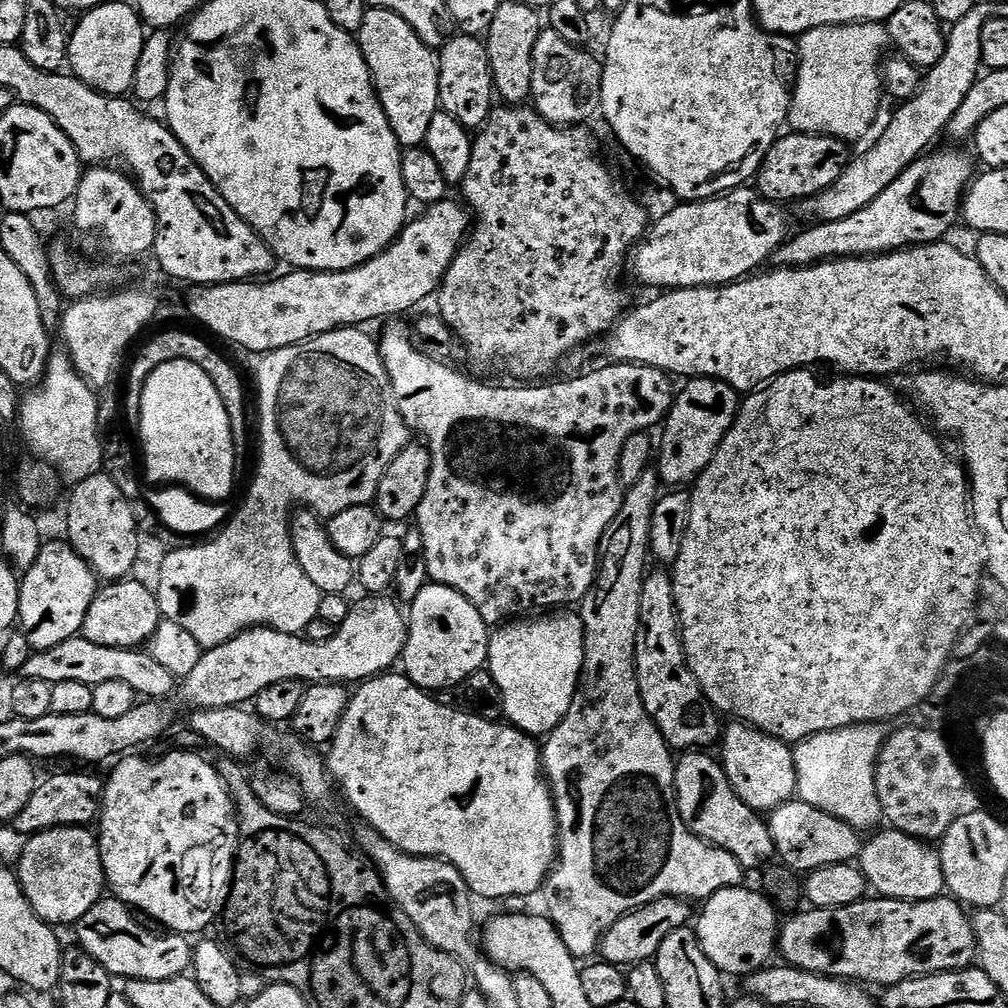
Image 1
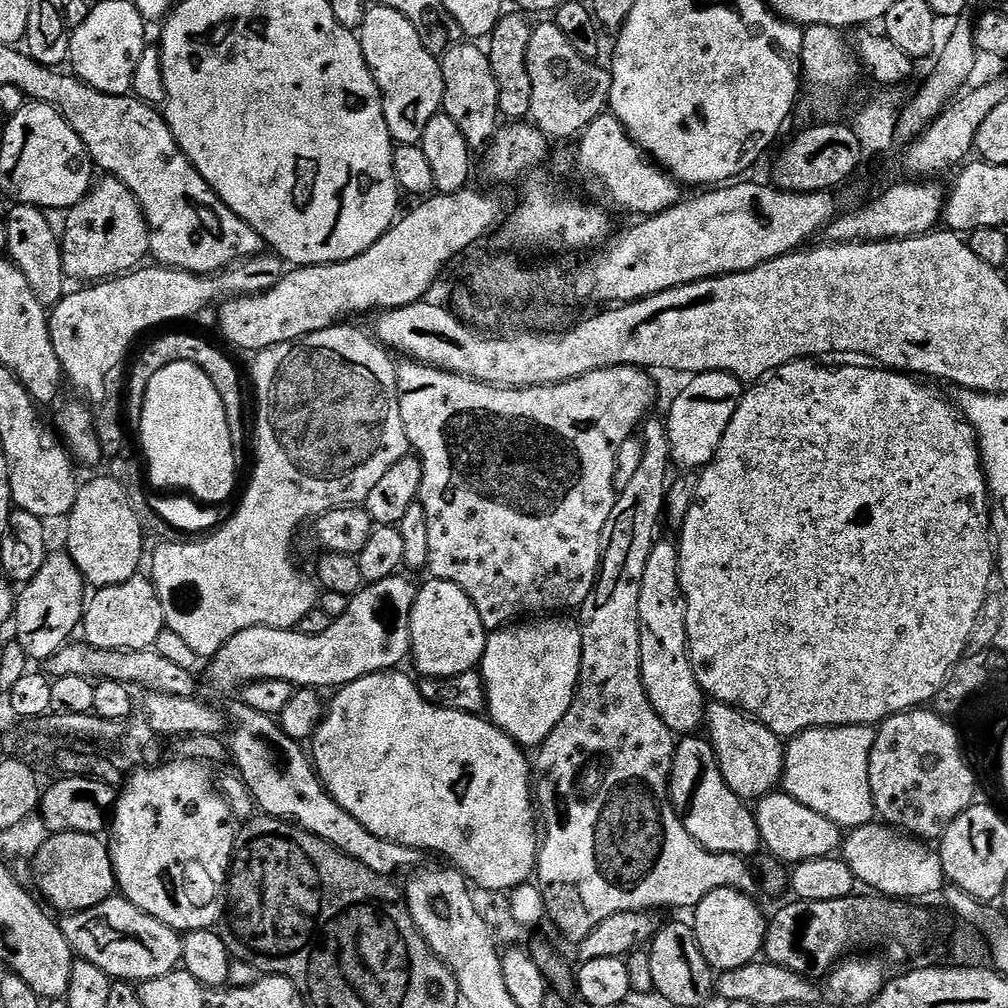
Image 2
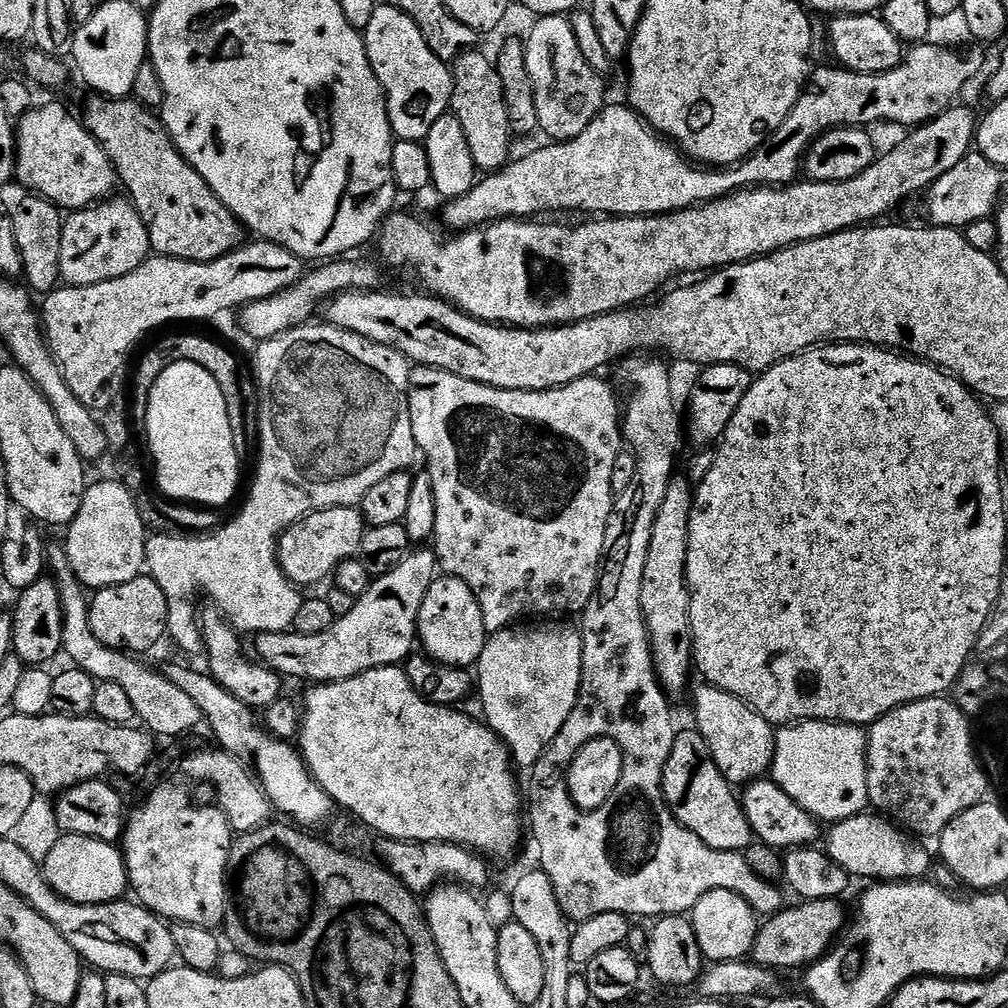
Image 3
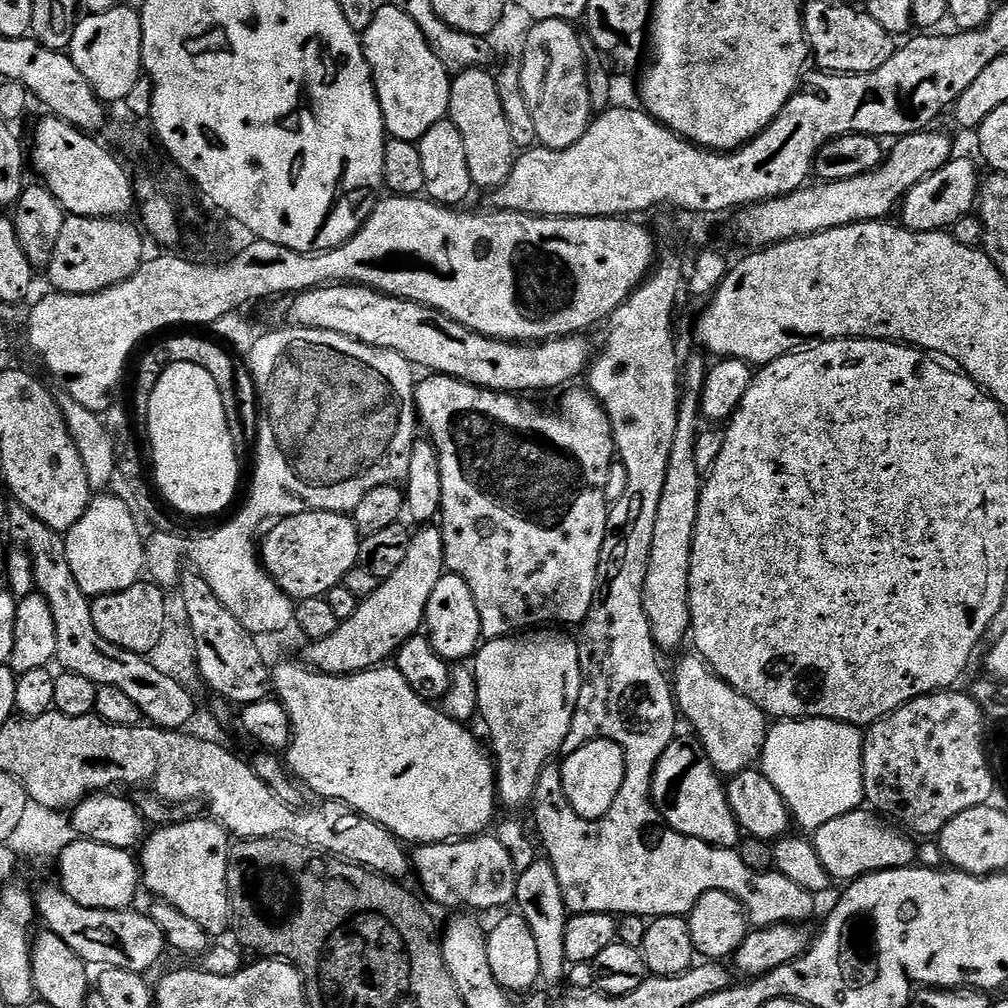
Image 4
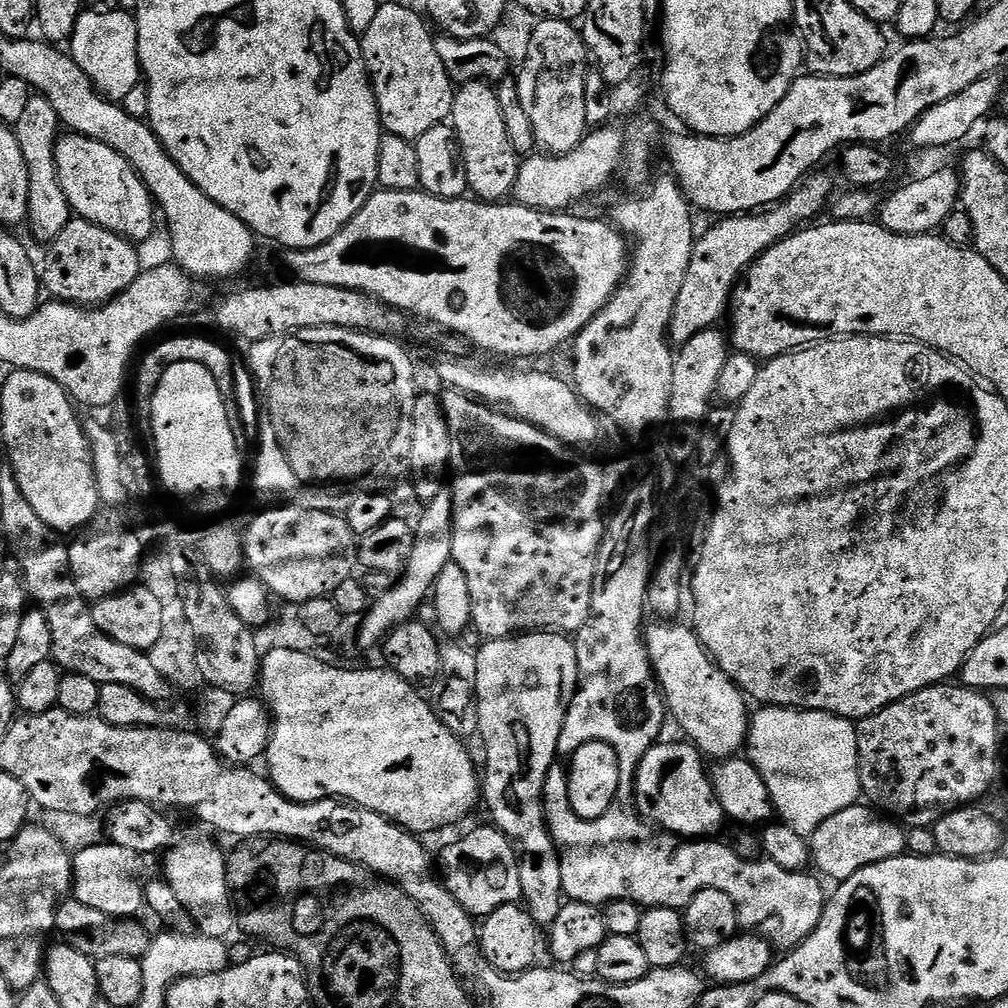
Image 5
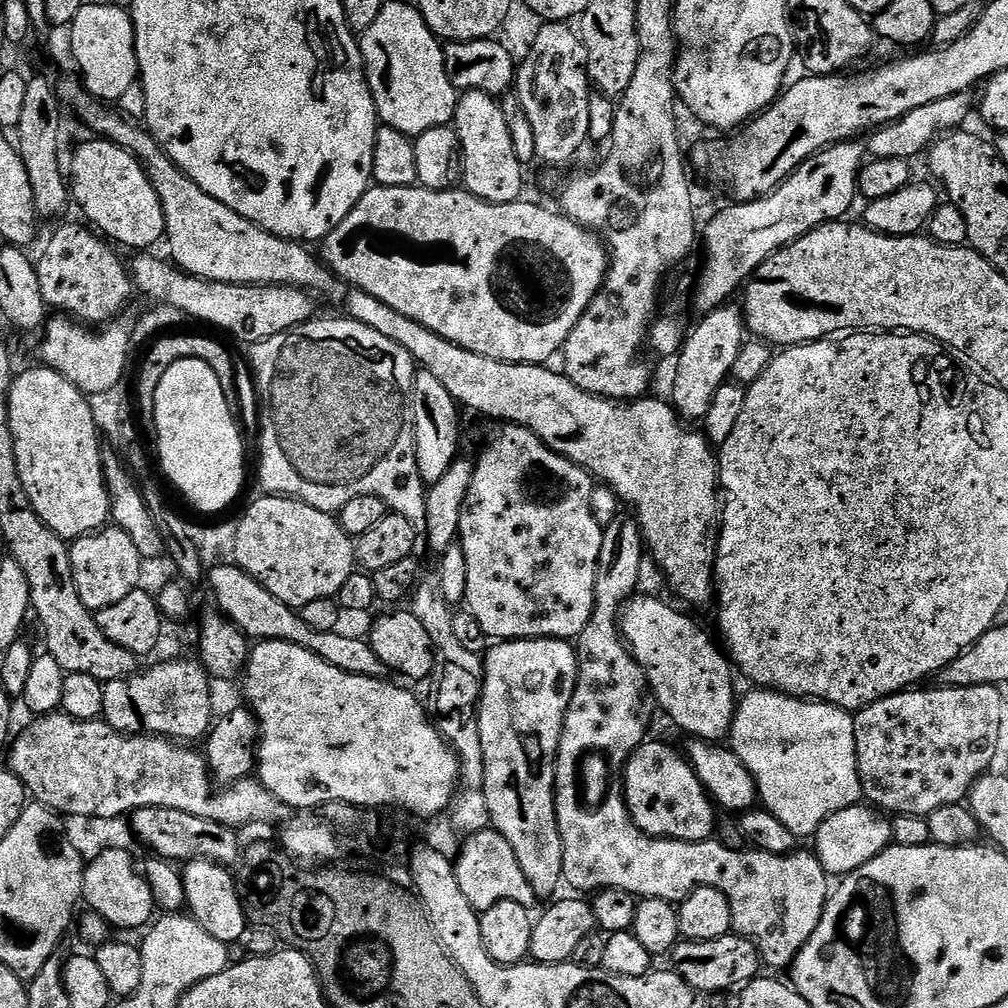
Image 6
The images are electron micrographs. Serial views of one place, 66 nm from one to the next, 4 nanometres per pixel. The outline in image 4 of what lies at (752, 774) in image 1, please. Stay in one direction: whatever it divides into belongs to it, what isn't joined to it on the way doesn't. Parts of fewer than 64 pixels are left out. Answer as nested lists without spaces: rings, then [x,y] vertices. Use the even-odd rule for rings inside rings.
[[[689,654],[677,666],[674,695],[679,715],[692,723],[691,731],[695,739],[706,750],[709,762],[721,777],[737,776],[759,761],[760,751],[764,749],[764,738],[770,727],[769,717],[758,706],[754,706],[750,698],[738,694],[734,686],[718,678],[718,674],[712,672],[701,656]]]

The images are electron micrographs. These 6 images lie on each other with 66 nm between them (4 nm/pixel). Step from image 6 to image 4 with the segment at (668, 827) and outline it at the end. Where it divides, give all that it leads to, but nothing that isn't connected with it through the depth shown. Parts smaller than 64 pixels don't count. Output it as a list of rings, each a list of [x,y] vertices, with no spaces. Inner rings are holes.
[[[677,735],[658,758],[652,775],[652,801],[665,824],[674,831],[714,844],[717,848],[735,849],[742,837],[742,829],[728,801],[725,781],[712,767],[699,740],[688,736]]]

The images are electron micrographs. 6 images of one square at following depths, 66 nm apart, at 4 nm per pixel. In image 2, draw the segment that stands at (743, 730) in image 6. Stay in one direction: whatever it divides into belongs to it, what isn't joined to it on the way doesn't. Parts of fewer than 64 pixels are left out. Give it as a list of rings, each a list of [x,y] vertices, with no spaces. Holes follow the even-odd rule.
[[[867,724],[812,728],[791,737],[784,749],[783,791],[802,802],[802,806],[822,814],[822,818],[830,818],[841,829],[873,823],[876,807],[868,781],[868,763],[875,737],[876,728]]]

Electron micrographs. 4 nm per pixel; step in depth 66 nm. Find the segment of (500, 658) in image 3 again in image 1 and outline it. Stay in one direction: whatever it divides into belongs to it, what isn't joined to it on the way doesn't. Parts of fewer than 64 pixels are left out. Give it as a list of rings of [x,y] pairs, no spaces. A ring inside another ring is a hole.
[[[556,610],[537,616],[540,616],[537,620],[524,618],[497,627],[488,641],[486,667],[500,691],[503,719],[530,737],[544,738],[553,732],[562,718],[566,718],[566,710],[570,710],[570,702],[580,684],[580,671],[584,665],[584,623],[576,610]]]

